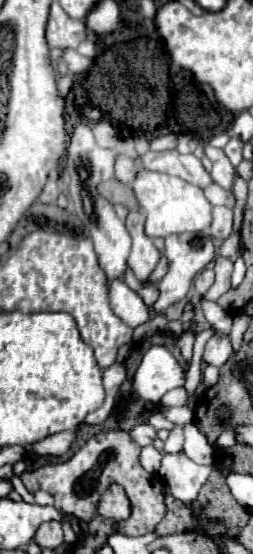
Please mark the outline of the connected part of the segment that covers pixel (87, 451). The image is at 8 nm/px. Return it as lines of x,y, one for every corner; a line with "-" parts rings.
128,431
100,433
88,439
86,445
76,455
72,455
66,463
46,465
36,471
24,471
20,479
30,493
36,493
40,489
48,491
56,501
54,507
62,509
64,513
76,515
82,521
92,521
94,517
98,517
98,503
104,491
110,485
118,483
120,487
124,487
124,493
130,501
130,511
132,511
128,519
120,521
120,533
130,537
140,537
140,535
152,533
154,527
166,515
162,481
156,475
142,469
138,461
140,449
142,447
132,439

